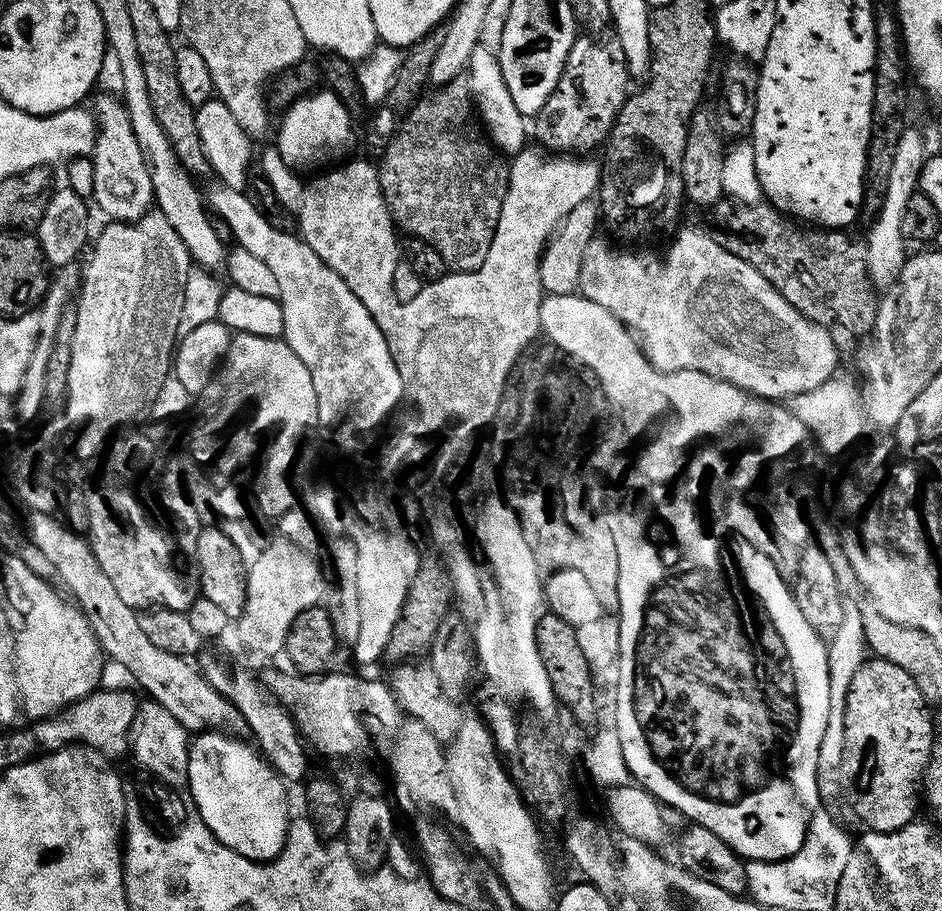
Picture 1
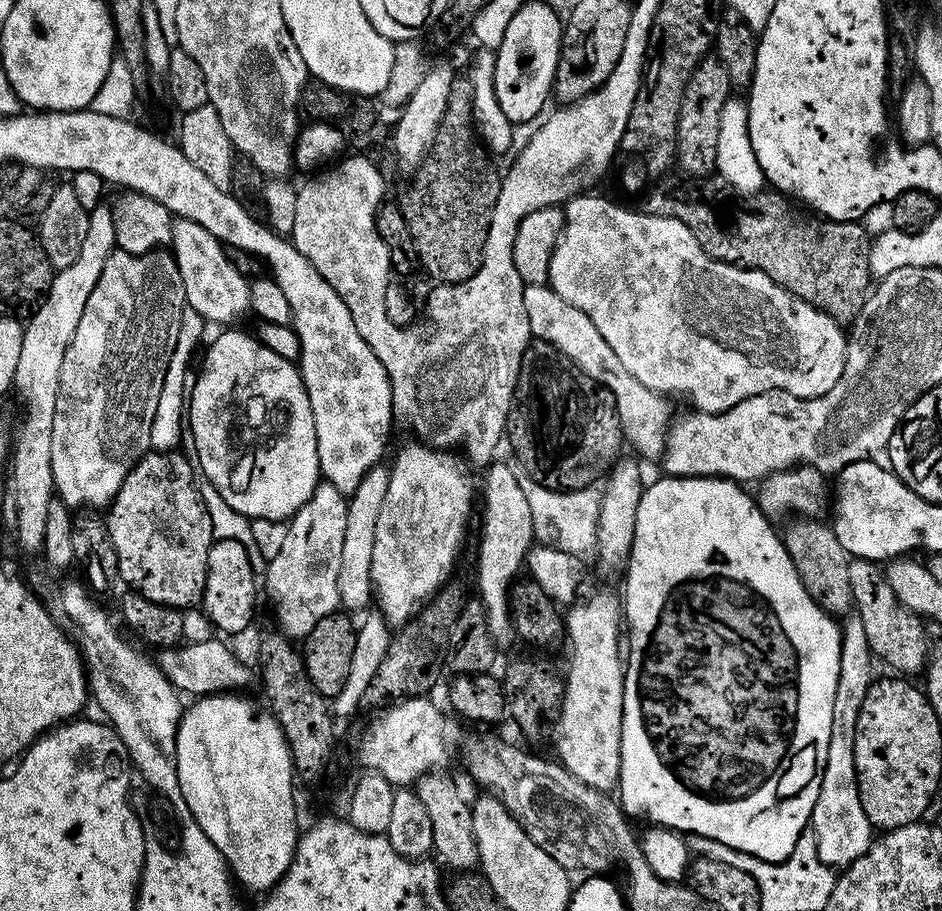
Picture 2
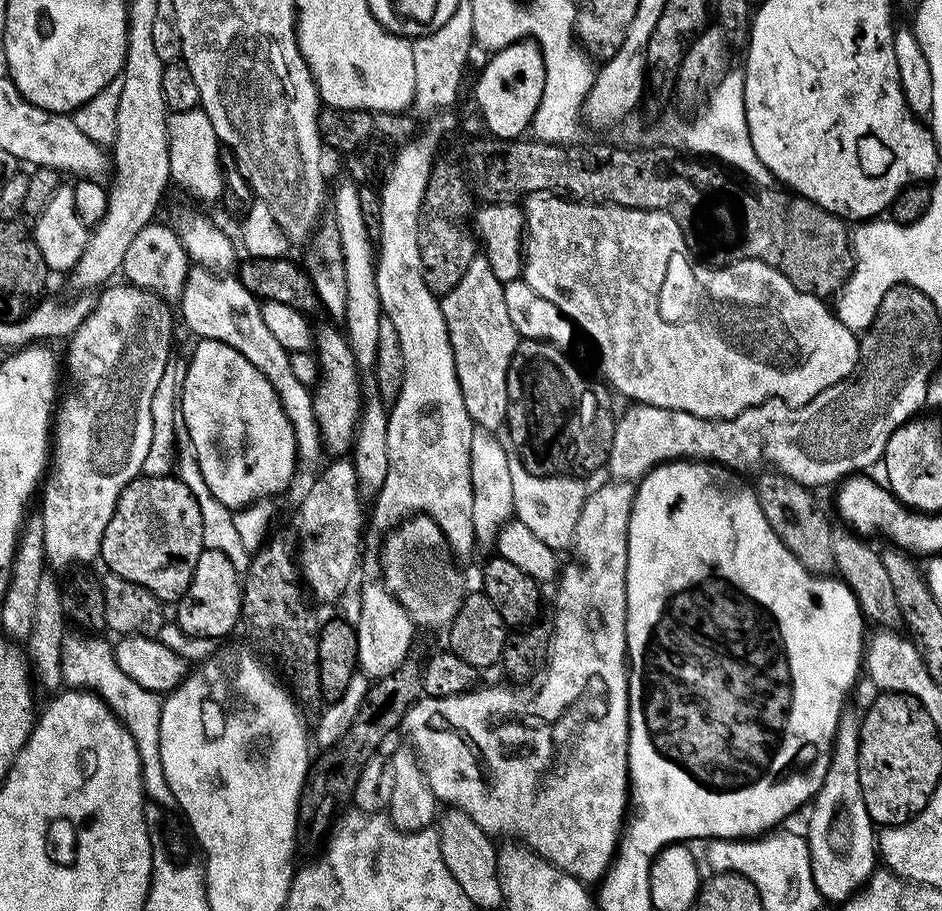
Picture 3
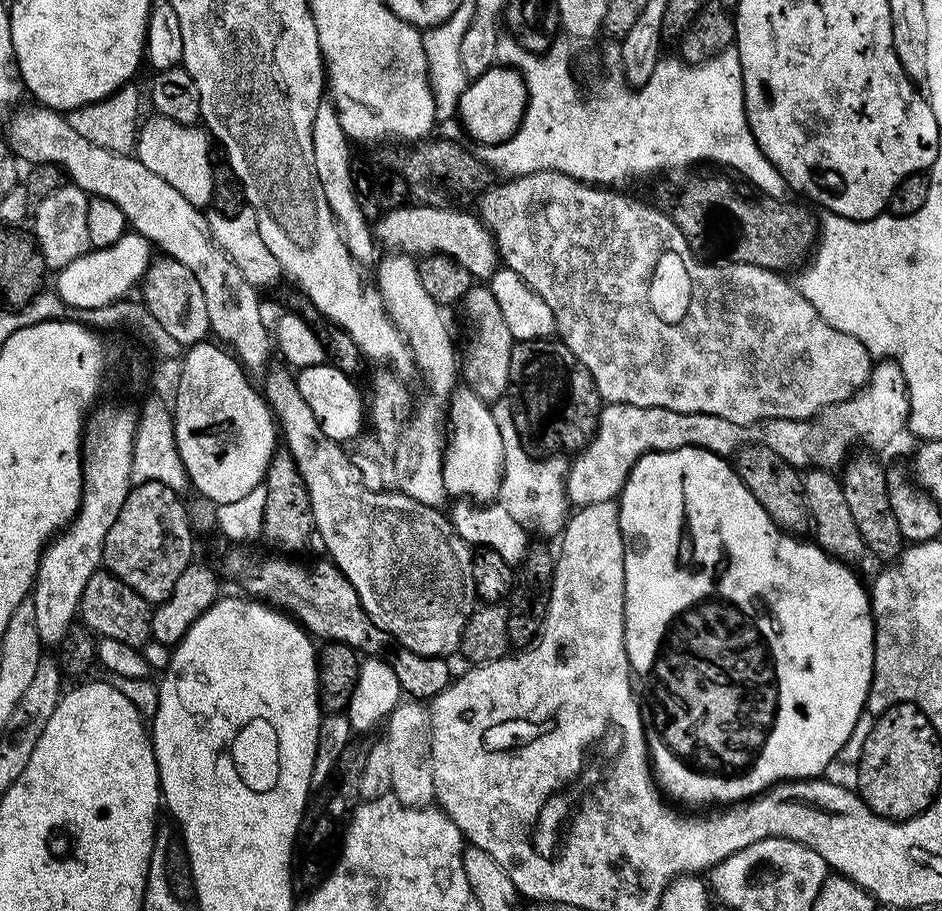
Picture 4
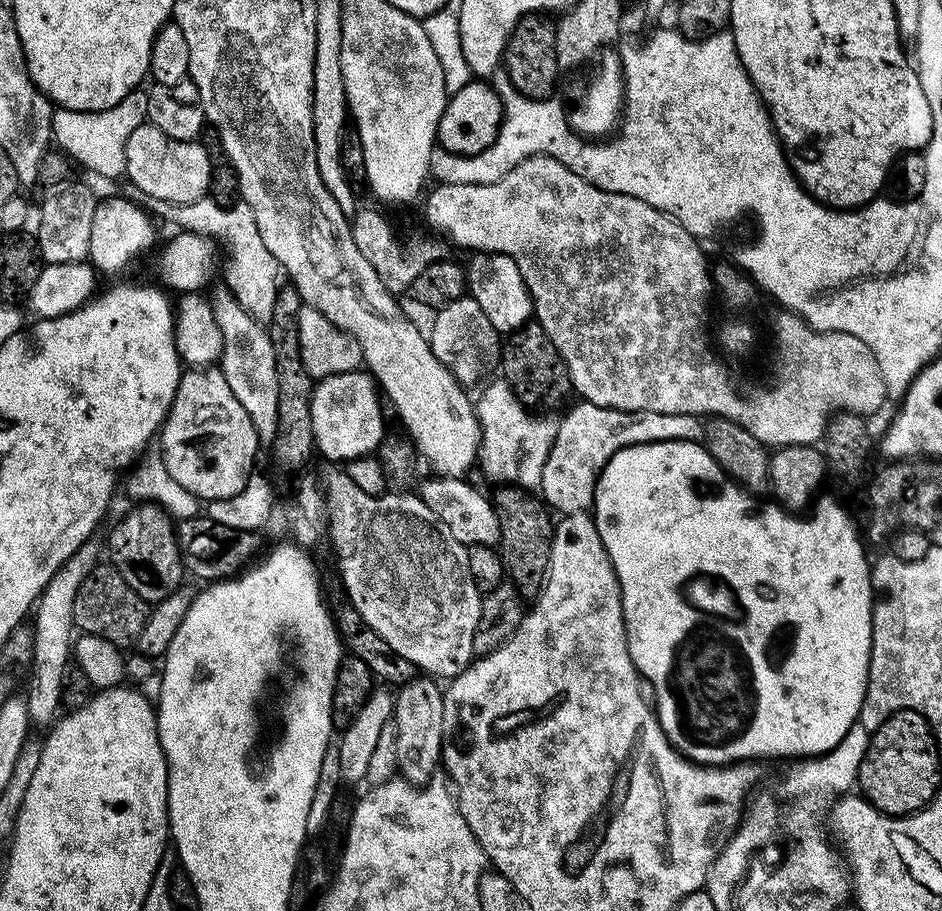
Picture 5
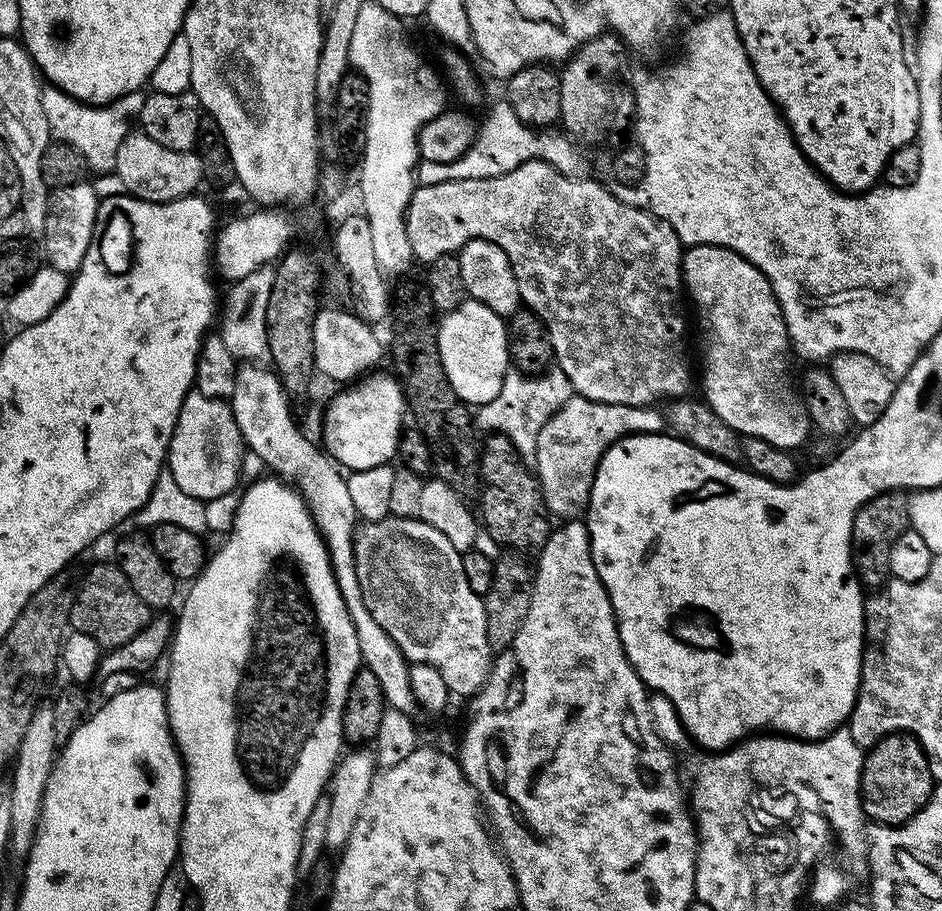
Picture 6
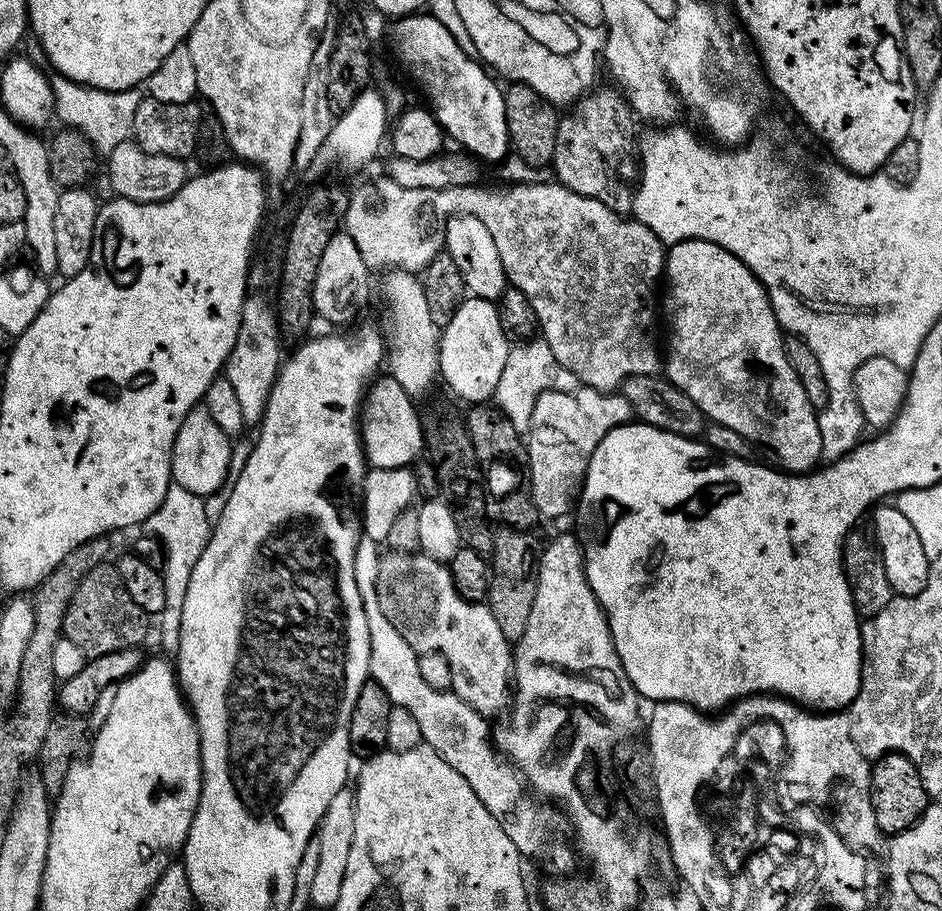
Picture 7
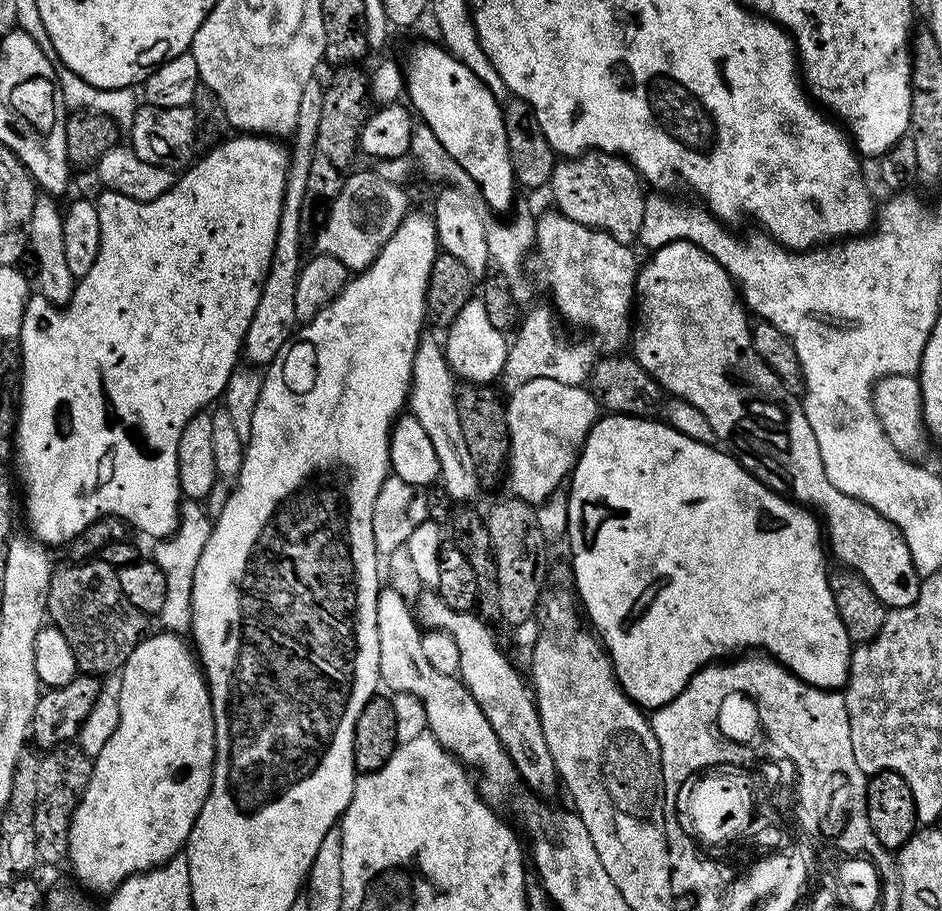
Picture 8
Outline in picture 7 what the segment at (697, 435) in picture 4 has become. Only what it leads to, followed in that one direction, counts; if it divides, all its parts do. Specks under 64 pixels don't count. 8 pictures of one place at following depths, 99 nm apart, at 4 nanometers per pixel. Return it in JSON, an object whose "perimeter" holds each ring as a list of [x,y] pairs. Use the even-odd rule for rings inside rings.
{"perimeter":[[[580,386],[572,393],[548,390],[537,397],[524,441],[531,498],[543,519],[558,518],[573,511],[589,460],[599,442],[610,430],[632,419],[632,407],[627,398],[616,392],[600,392]]]}

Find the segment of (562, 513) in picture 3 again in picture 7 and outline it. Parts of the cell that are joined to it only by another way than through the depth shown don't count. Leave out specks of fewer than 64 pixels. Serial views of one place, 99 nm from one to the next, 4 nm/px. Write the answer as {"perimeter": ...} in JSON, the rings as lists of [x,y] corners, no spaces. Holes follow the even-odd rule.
{"perimeter":[[[530,338],[511,347],[492,400],[495,407],[506,414],[514,428],[522,434],[528,429],[533,404],[542,392],[554,390],[572,393],[579,386],[577,375],[558,362],[543,338]]]}

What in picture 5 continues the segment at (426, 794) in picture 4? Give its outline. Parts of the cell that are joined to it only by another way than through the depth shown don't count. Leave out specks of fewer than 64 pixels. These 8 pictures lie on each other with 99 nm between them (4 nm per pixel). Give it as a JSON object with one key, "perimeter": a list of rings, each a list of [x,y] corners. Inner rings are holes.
{"perimeter":[[[417,678],[403,685],[394,696],[394,723],[398,734],[398,772],[414,785],[433,779],[441,767],[446,743],[444,730],[444,693],[432,678]]]}

